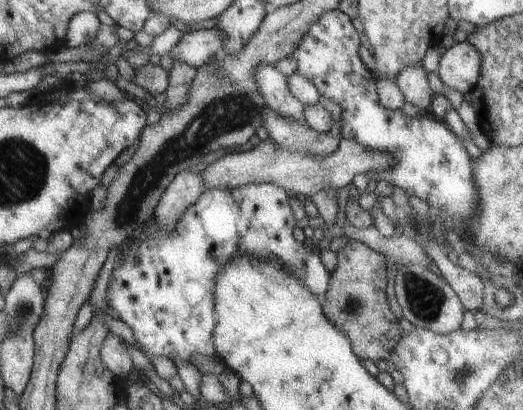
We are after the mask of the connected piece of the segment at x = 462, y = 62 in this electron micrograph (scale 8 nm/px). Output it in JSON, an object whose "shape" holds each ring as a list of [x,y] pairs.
{"shape":[[[467,40],[440,51],[437,76],[449,88],[465,95],[474,89],[482,69],[482,55]]]}

